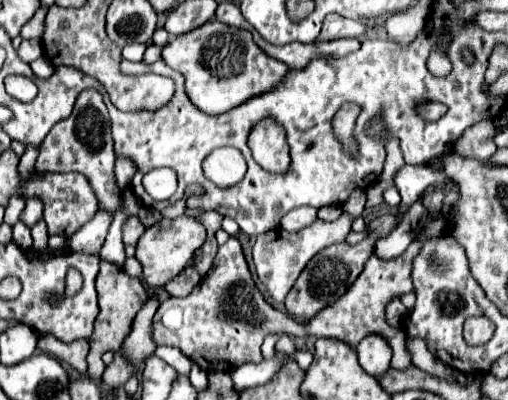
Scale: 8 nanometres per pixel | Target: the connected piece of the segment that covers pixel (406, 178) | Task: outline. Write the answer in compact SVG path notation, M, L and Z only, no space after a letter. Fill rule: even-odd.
M404 166L402 170L398 170L394 182L402 196L400 210L408 210L412 202L424 194L426 188L450 184L452 178L448 178L444 172L432 170L430 166Z

